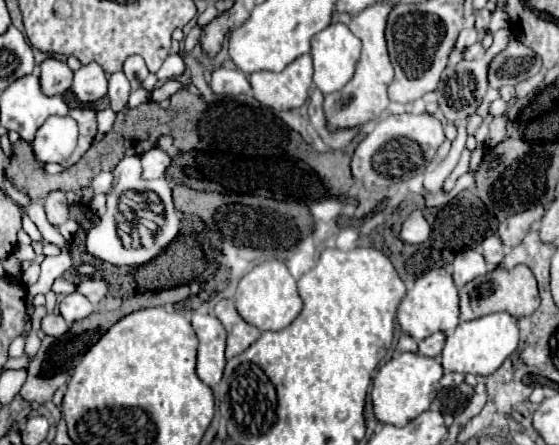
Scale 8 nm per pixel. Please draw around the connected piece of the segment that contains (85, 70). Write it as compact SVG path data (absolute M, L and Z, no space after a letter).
M87 63L79 71L75 71L73 79L73 93L83 103L93 103L107 93L107 79L105 71L97 63Z

